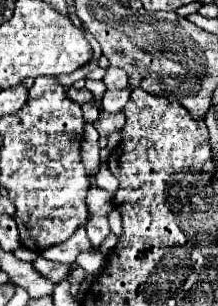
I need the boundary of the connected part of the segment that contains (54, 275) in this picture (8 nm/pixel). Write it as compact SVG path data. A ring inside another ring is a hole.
M38 256L32 264L34 264L34 268L36 268L42 276L46 276L46 278L52 280L52 282L62 282L62 280L68 276L68 272L70 272L70 266L68 266L68 264L50 262L50 260L46 260L44 256Z

